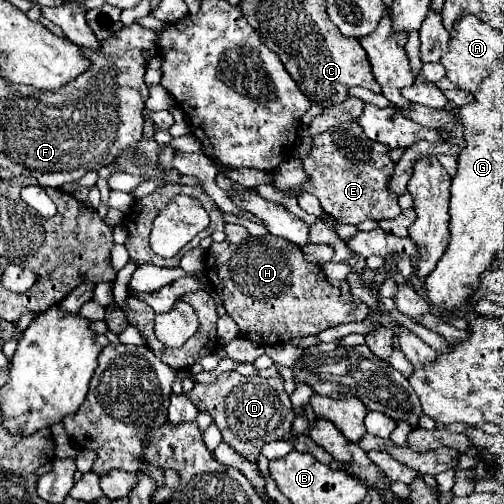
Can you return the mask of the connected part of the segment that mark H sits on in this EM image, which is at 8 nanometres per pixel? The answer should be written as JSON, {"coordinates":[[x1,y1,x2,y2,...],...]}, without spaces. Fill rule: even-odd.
{"coordinates":[[274,236,248,238,242,244,214,242,206,254,206,278,240,326,240,336,260,346,316,336,332,326,362,322,368,316,368,306,350,294,344,280,326,278,322,268,308,262,296,244]]}

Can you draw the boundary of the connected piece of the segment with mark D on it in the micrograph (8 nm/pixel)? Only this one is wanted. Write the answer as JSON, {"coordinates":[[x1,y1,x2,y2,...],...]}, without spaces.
{"coordinates":[[222,372,212,384,196,382,194,388,186,392,186,396,200,412,208,412,212,416,212,422,222,432,222,442,234,448,248,462,256,464,260,448,274,440,290,440,294,444,294,450,308,452,324,464,332,462,332,456,328,456,328,452,322,446,318,446,310,436,306,434,292,436,294,412,288,394,284,390,282,378,262,378,262,376,242,376,238,372]]}

